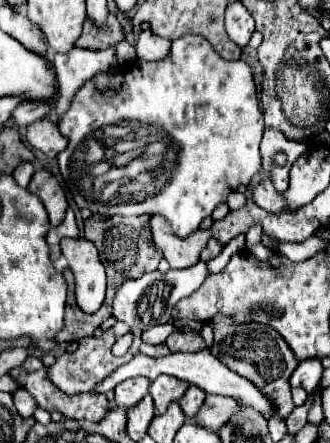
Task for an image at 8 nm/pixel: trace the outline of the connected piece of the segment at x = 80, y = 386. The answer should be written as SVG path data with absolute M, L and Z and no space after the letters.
M115 323L111 329L107 329L101 337L83 337L77 341L77 351L75 353L63 353L61 357L57 357L57 361L47 369L47 379L59 387L63 393L67 395L75 395L75 393L85 393L89 389L93 389L99 381L103 381L103 377L107 377L109 373L113 373L119 365L127 363L135 353L139 353L139 345L141 345L141 339L139 339L139 333L133 333L133 343L129 347L129 351L123 355L123 357L115 357L111 353L111 347L113 343L125 335L125 323Z

